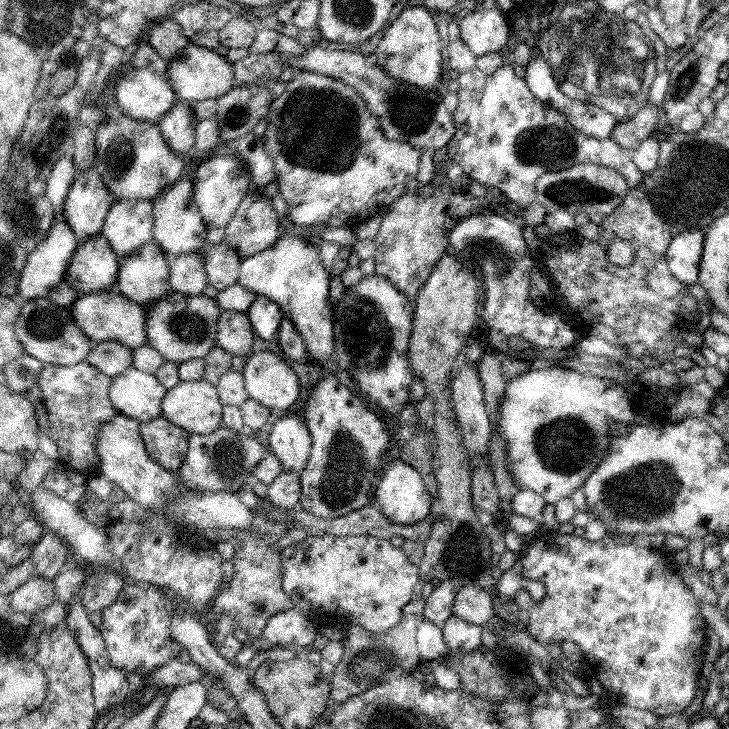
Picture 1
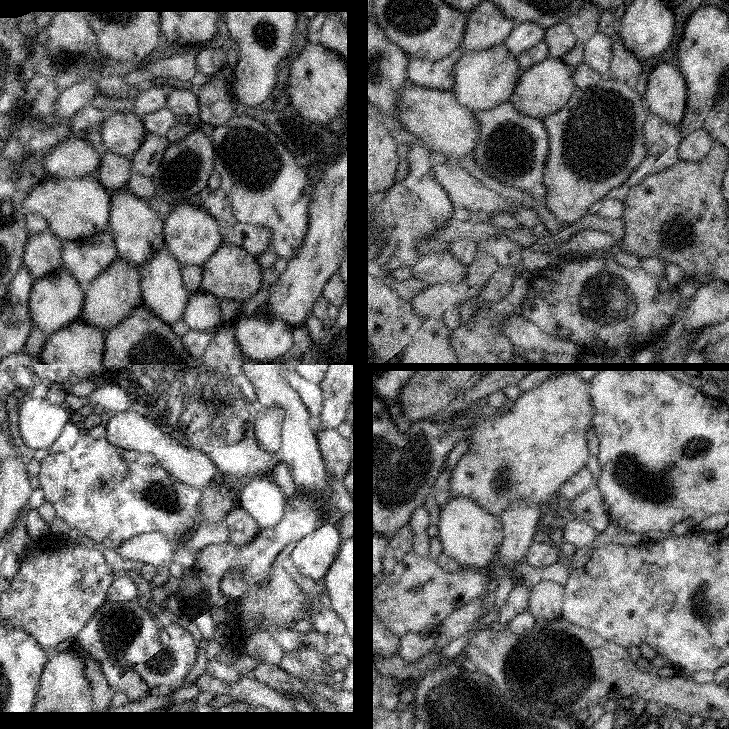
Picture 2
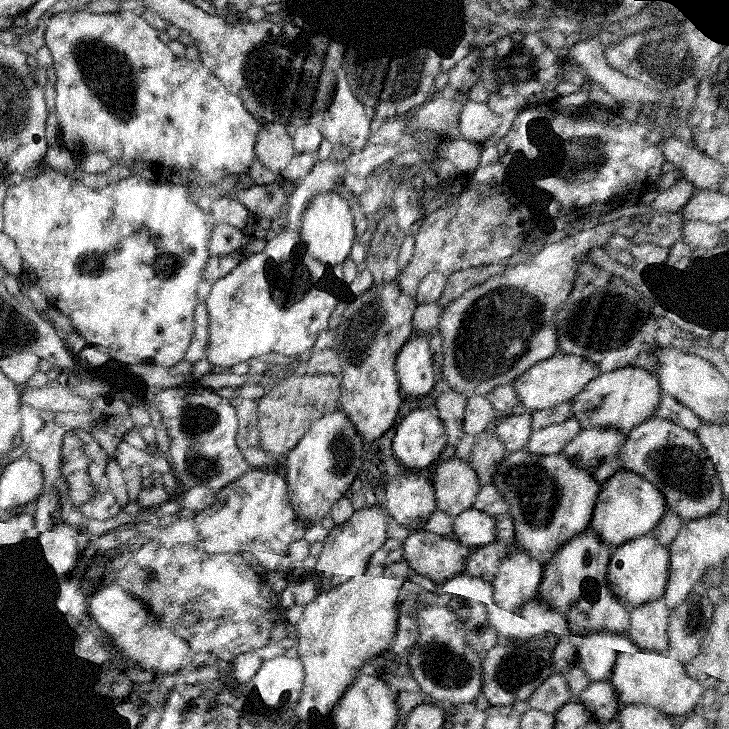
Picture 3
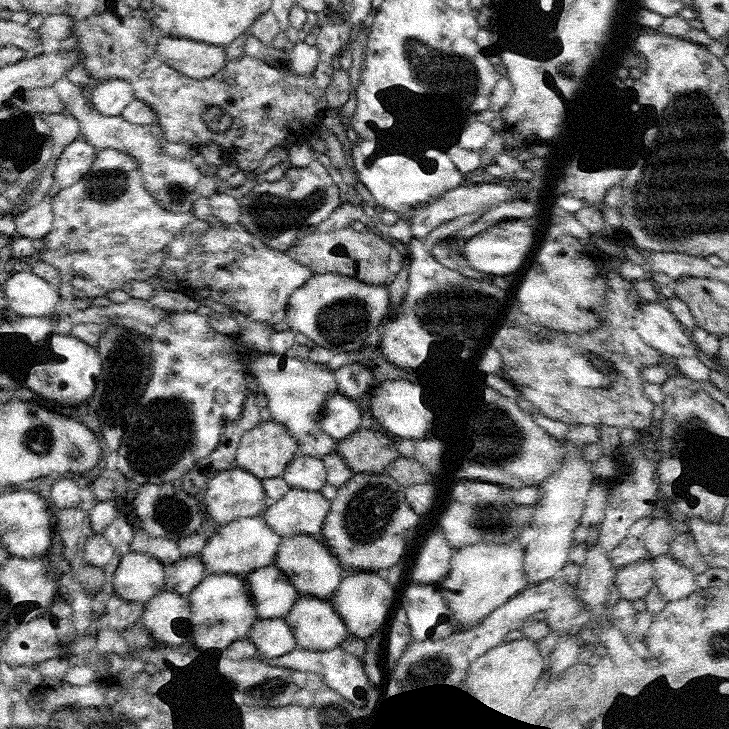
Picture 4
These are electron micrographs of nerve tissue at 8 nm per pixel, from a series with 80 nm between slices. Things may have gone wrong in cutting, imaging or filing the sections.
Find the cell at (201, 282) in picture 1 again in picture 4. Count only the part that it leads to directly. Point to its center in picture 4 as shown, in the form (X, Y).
(299, 509)

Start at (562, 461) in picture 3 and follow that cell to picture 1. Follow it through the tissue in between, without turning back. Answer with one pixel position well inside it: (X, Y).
(182, 327)

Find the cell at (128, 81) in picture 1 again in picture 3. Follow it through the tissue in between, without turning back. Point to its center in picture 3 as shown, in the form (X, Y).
(646, 725)

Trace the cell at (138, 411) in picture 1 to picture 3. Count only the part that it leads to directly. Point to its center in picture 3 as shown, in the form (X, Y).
(620, 397)

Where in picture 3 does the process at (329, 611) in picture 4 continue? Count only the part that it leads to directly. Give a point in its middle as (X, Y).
(637, 570)

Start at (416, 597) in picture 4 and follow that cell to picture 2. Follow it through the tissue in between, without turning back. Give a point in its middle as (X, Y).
(438, 75)

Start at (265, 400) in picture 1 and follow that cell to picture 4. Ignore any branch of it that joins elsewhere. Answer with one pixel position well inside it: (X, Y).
(402, 406)

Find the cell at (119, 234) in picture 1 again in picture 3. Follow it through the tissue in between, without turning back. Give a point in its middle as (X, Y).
(599, 610)

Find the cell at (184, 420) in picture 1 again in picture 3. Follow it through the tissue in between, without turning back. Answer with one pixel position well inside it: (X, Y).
(555, 379)

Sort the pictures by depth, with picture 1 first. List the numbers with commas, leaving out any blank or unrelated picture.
1, 4, 2, 3

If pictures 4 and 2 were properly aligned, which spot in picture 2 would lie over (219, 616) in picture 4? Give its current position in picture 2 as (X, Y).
(78, 211)

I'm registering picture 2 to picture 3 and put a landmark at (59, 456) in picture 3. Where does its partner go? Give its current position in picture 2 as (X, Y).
(287, 584)

